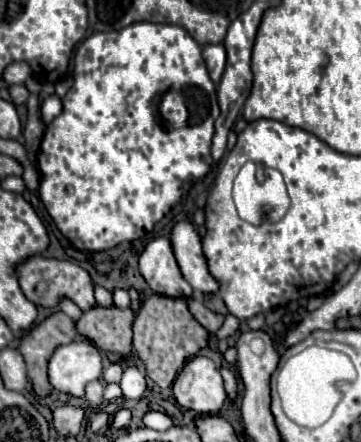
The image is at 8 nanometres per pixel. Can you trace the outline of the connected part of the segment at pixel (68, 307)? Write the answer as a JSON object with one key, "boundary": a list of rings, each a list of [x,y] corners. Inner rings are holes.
{"boundary":[[[62,297],[62,299],[60,299],[60,303],[58,303],[58,307],[60,307],[60,309],[62,309],[62,311],[68,315],[68,317],[72,317],[74,321],[76,321],[76,319],[82,315],[80,307],[78,307],[74,301],[70,301],[68,297]]]}

